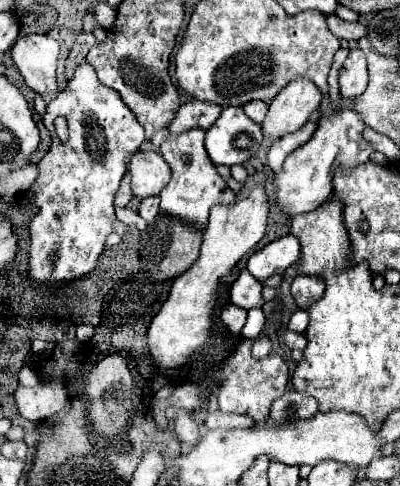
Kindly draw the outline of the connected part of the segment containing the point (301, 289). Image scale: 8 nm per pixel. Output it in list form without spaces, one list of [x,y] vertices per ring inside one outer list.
[[[298,276],[292,282],[292,296],[298,308],[306,310],[312,302],[316,302],[324,292],[324,284],[316,276]]]

